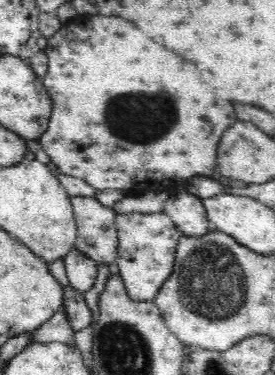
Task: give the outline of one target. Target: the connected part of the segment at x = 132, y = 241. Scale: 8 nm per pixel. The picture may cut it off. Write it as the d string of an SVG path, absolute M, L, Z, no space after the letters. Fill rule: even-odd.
M165 213L115 214L115 234L118 237L117 253L119 275L126 290L135 301L154 301L159 286L167 279L175 263L175 248L182 233Z

